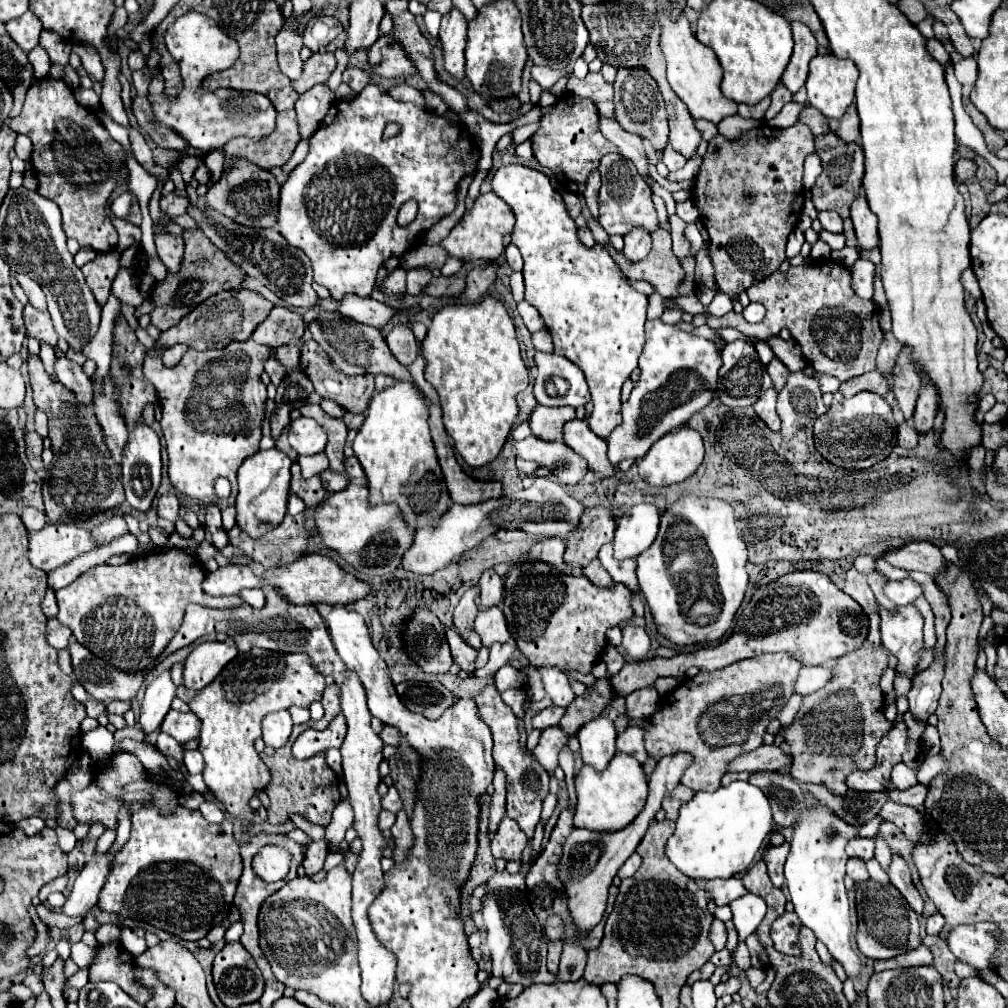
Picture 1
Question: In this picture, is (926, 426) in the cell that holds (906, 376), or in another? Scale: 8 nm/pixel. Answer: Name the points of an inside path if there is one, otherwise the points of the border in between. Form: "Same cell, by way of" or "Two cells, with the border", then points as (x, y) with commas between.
Two cells, with the border (911, 421), (915, 410), (915, 405), (921, 390), (921, 385), (924, 384), (924, 378)

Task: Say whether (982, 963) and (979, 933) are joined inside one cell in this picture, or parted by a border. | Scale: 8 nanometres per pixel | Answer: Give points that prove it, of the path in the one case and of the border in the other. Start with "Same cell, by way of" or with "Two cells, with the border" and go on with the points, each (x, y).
Same cell, by way of (984, 951)

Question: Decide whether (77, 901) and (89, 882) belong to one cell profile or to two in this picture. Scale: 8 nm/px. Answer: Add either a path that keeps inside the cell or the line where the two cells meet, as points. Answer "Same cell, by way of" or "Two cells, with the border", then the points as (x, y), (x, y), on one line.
Same cell, by way of (79, 892)

